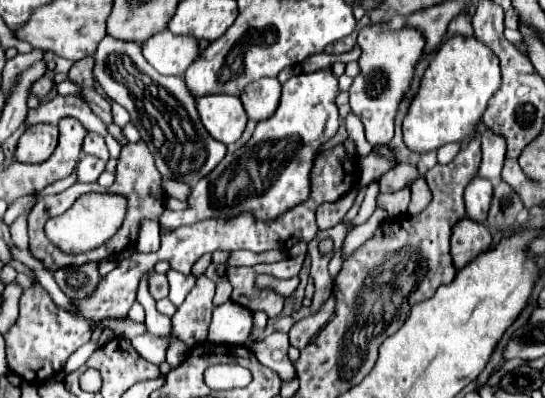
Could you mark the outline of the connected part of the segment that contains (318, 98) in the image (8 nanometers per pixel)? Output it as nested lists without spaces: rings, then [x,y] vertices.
[[[330,67],[322,69],[322,71],[300,73],[296,77],[290,77],[282,85],[282,99],[280,99],[278,111],[270,119],[260,121],[256,125],[254,135],[250,137],[250,141],[244,147],[240,147],[234,153],[226,153],[226,157],[220,161],[220,165],[216,165],[216,169],[212,173],[208,173],[208,177],[202,177],[196,185],[190,187],[190,195],[186,199],[188,209],[164,211],[160,215],[160,223],[166,229],[174,229],[180,225],[198,223],[198,221],[212,219],[212,217],[232,219],[232,217],[238,217],[240,213],[252,213],[256,217],[256,221],[272,221],[278,215],[286,213],[288,209],[300,205],[300,201],[308,199],[308,193],[310,193],[312,161],[316,159],[320,147],[332,135],[336,135],[336,131],[340,127],[338,109],[334,103],[336,95],[338,95],[338,79],[334,79]]]

